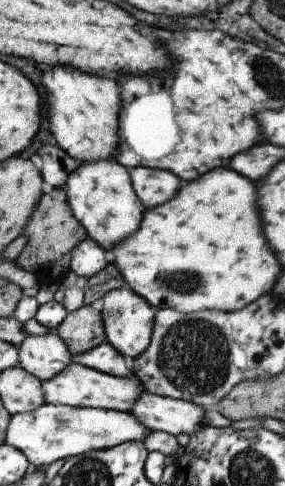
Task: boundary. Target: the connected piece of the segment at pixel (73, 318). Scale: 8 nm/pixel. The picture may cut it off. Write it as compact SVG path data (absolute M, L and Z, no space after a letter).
M83 304L77 310L66 313L54 330L71 355L86 352L105 341L100 313L90 305Z

